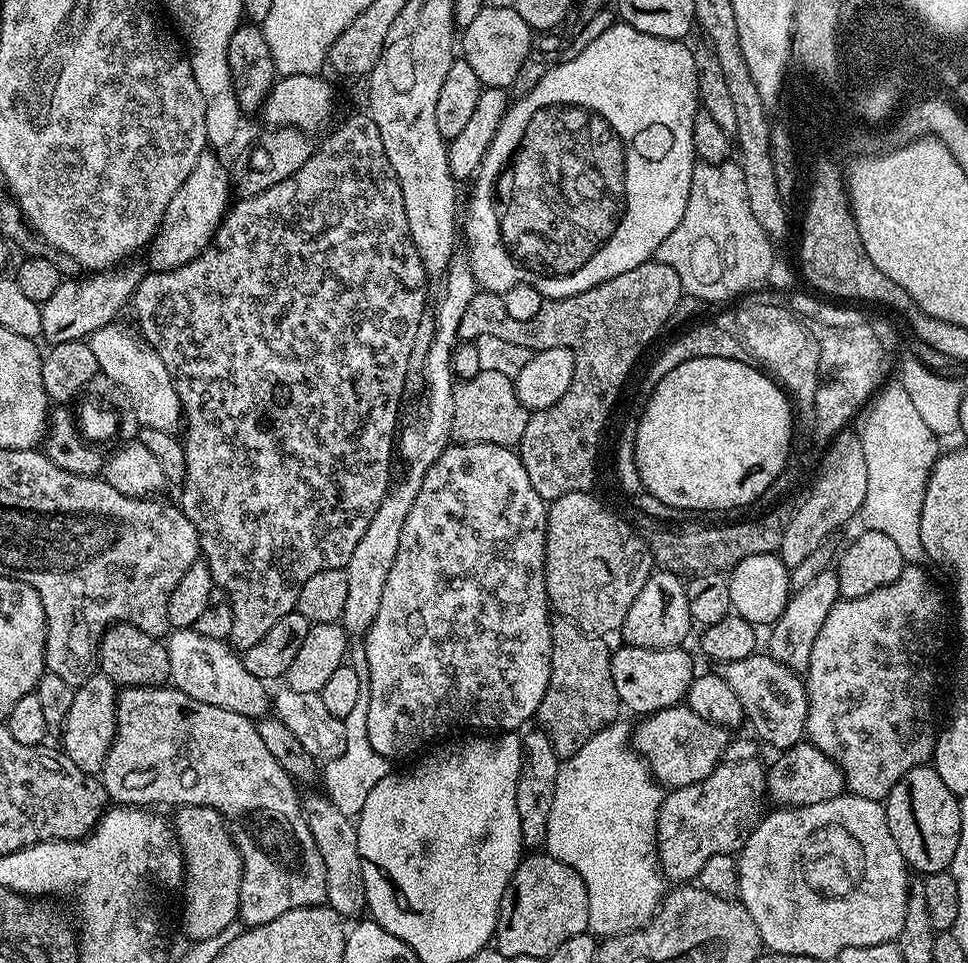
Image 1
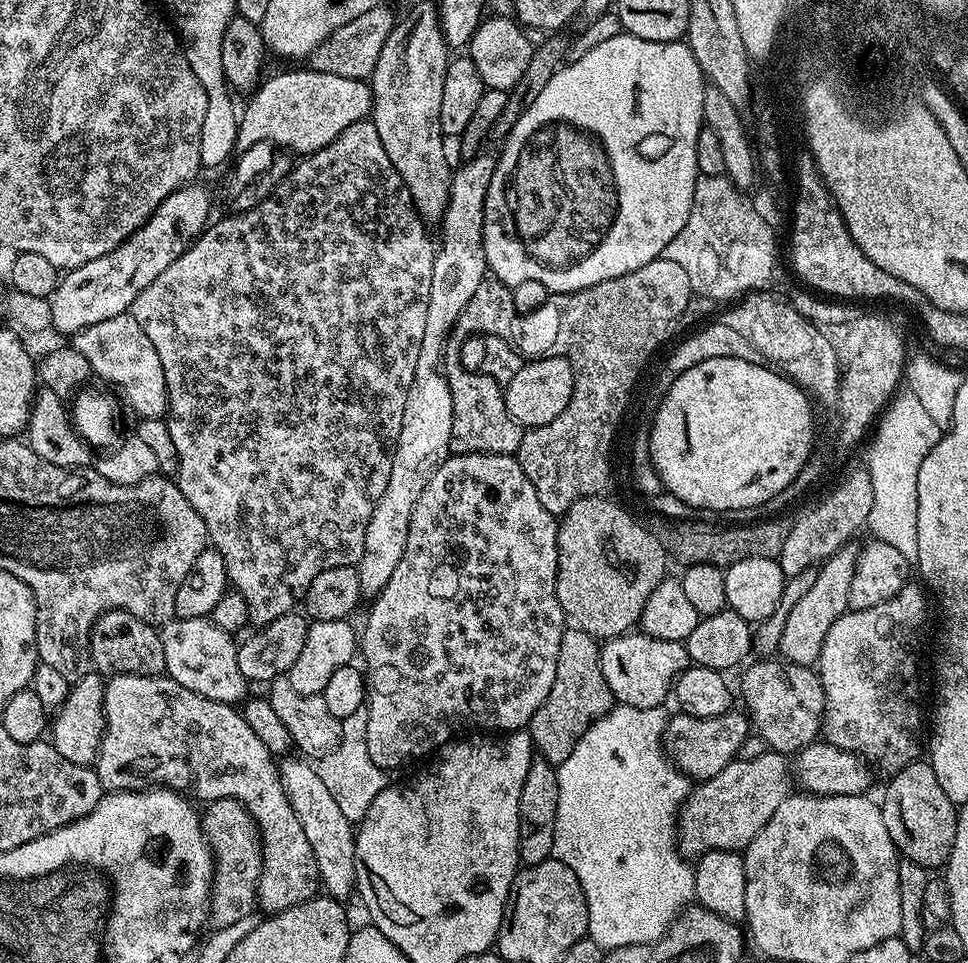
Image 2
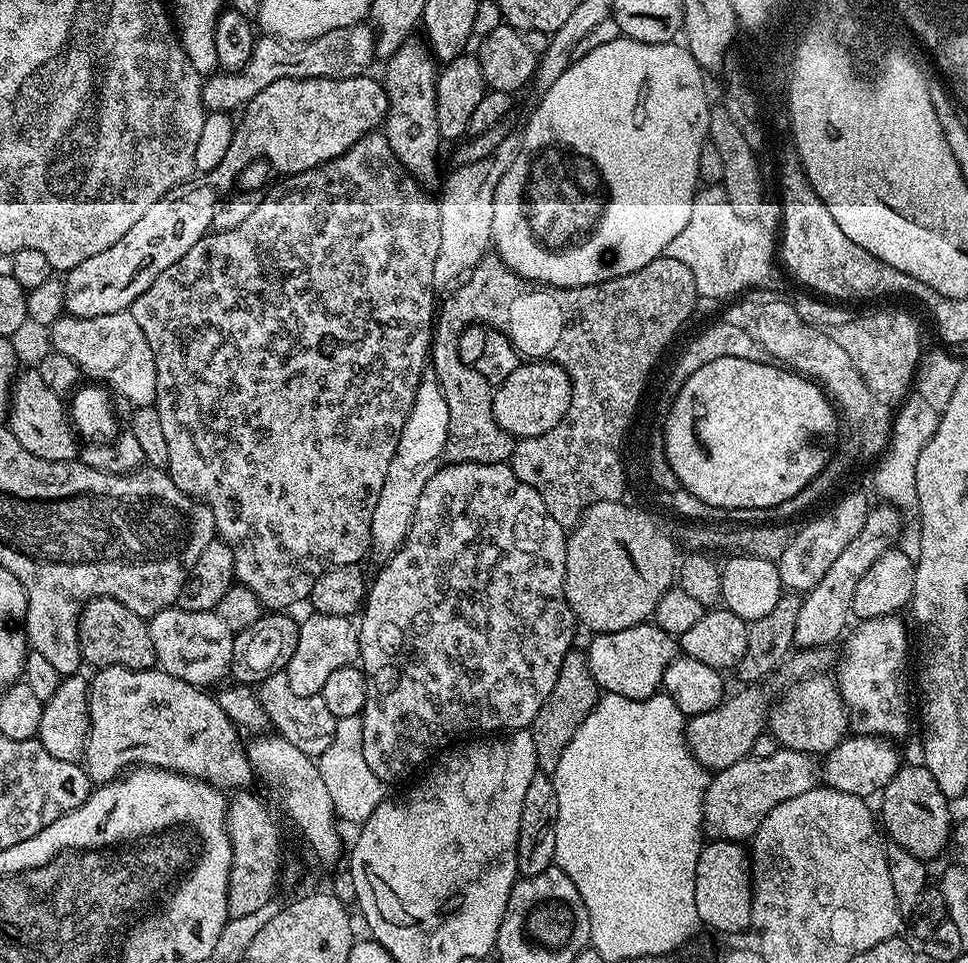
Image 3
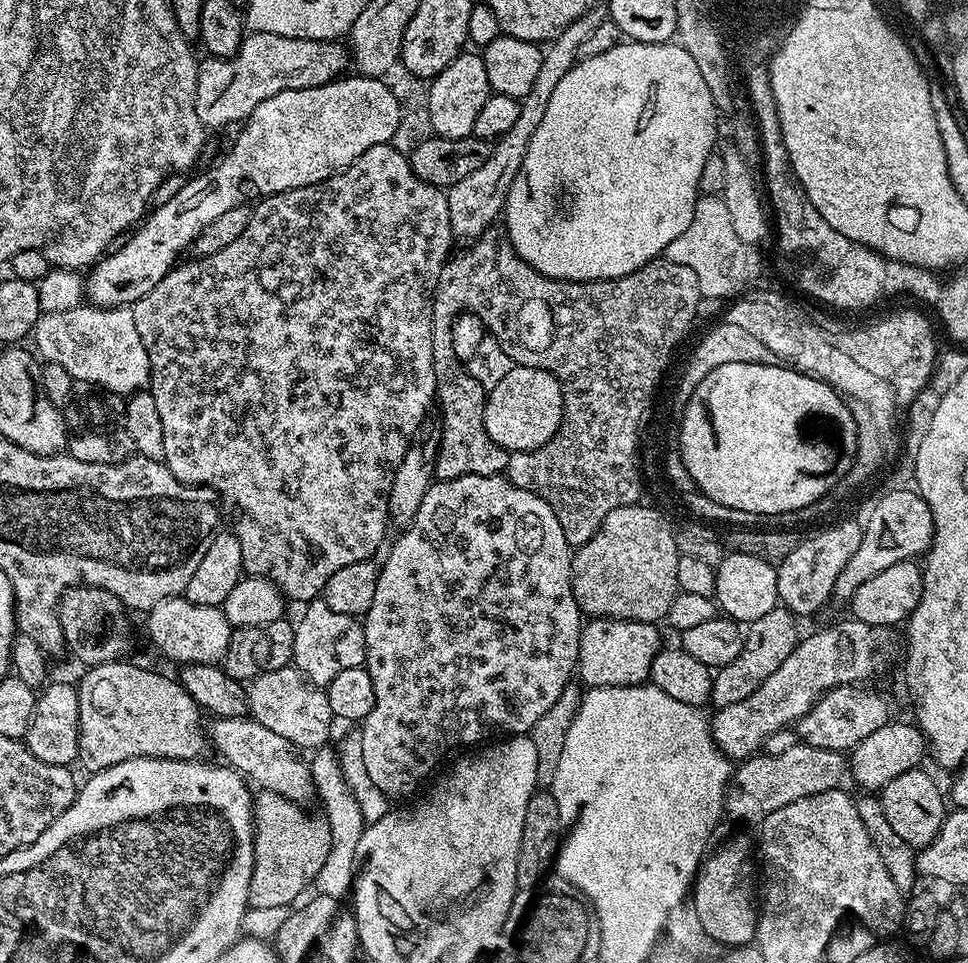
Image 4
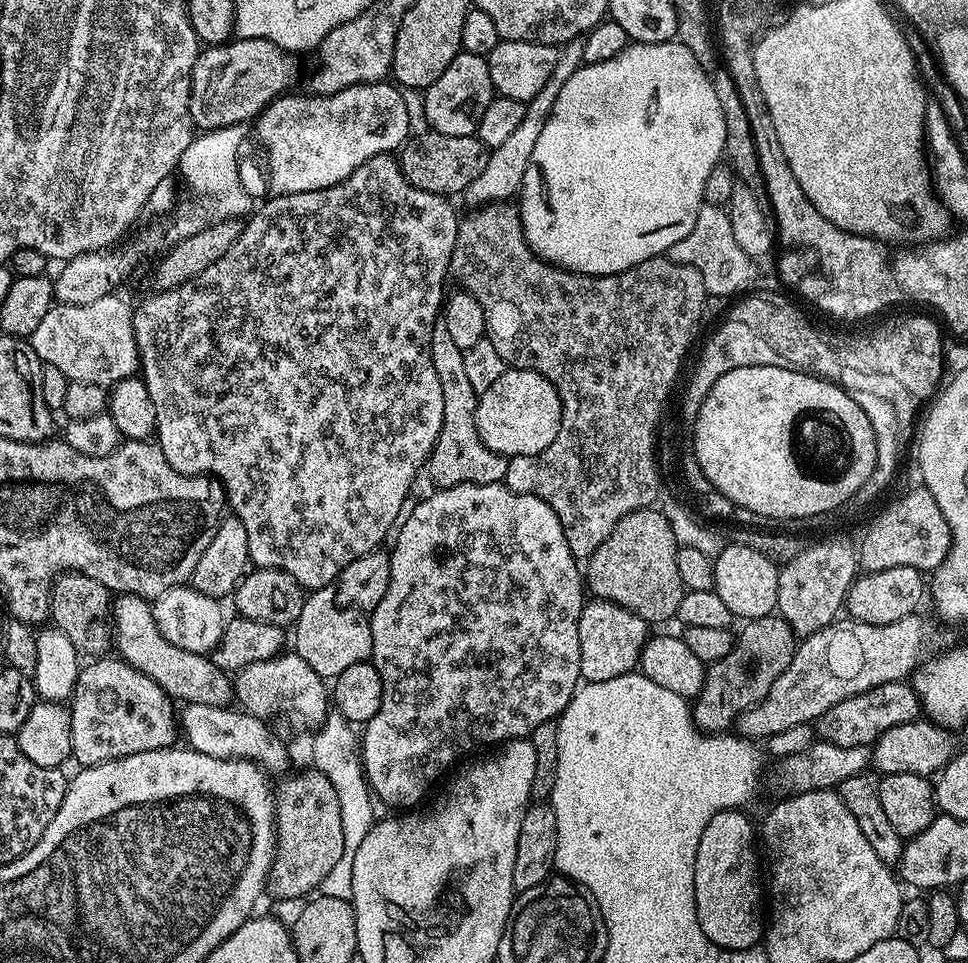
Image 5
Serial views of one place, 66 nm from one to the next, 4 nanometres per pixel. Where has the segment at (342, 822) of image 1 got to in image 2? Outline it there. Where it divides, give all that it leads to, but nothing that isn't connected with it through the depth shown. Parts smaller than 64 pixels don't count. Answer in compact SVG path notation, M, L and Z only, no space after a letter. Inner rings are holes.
M288 759L279 761L280 781L290 806L294 806L294 814L298 814L298 822L302 822L302 831L310 841L310 850L314 850L314 862L318 862L323 891L333 900L347 901L347 896L353 895L356 886L356 833L353 821L342 815L330 790L326 790L322 778L307 759Z

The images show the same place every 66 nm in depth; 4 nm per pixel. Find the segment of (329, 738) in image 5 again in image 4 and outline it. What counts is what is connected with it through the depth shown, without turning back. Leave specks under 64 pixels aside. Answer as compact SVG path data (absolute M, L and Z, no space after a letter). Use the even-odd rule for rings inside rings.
M325 746L313 756L316 757L311 757L310 767L314 792L317 797L321 796L324 799L322 814L330 826L330 838L332 839L332 850L326 856L326 862L322 862L322 870L318 870L314 888L319 895L340 900L351 893L354 877L358 871L356 851L366 825L362 818L362 810L358 810L358 802L344 780L335 751Z

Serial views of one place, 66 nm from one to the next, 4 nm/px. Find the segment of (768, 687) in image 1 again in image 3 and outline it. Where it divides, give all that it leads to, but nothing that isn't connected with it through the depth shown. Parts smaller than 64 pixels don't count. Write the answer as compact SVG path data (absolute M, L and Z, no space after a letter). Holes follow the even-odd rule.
M813 674L793 684L796 685L781 700L779 697L773 703L768 714L767 731L778 738L781 748L795 752L823 754L834 750L850 732L848 708L840 687L828 674Z

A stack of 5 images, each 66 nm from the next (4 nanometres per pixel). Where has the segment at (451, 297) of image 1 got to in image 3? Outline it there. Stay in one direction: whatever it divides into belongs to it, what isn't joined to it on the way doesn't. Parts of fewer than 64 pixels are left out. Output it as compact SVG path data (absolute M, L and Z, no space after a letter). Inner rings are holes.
M513 134L504 139L482 162L470 162L453 167L453 172L443 181L444 189L438 192L440 217L438 223L442 229L442 239L438 245L438 258L434 258L433 289L448 290L464 279L483 256L489 255L492 248L492 227L494 226L494 190L502 182L502 174L514 162L516 151L520 148L519 135ZM425 374L421 376L420 385L414 394L414 406L406 418L406 426L402 426L402 438L398 438L398 450L394 450L394 458L390 458L390 470L386 470L386 482L382 482L382 494L378 494L378 506L374 506L374 518L370 524L371 551L377 552L381 558L392 556L403 546L410 526L414 522L414 510L418 506L418 498L422 498L426 482L430 482L430 478L434 478L434 474L442 467L449 430L450 410L446 406L446 398L435 375Z

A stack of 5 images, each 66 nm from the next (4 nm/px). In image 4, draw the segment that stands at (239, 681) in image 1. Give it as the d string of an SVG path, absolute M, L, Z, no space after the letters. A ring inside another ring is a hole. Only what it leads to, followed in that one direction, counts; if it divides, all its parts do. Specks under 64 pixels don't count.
M183 595L172 596L158 602L147 613L148 636L152 644L168 660L177 660L177 665L214 664L223 661L228 643L233 634L232 625L226 622L223 607L198 606L184 599Z

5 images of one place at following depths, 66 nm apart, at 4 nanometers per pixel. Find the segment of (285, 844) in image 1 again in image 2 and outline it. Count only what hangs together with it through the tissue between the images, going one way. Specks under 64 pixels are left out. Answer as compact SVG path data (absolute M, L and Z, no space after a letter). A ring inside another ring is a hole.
M122 674L113 676L104 686L104 737L100 743L100 749L94 761L94 767L100 784L108 792L122 792L125 790L147 790L153 786L163 786L172 789L174 792L187 794L197 801L211 802L220 799L234 799L244 804L244 808L252 815L256 828L260 831L260 849L264 852L264 865L260 875L260 885L256 891L256 899L265 913L281 912L295 904L301 904L311 900L317 895L321 887L320 875L318 874L318 862L314 862L314 850L310 850L310 841L306 839L306 833L302 831L302 822L298 822L298 814L294 814L294 806L286 798L286 790L280 781L280 769L277 761L261 739L254 734L254 731L247 725L246 718L240 710L233 705L214 702L210 698L202 698L202 694L194 694L194 690L186 690L186 686L178 686L167 674L159 676L139 676L138 674Z

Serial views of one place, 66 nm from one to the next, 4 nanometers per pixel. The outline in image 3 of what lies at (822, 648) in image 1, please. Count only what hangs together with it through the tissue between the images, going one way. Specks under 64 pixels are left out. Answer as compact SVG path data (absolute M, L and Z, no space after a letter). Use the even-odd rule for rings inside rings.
M897 614L862 620L855 625L856 629L853 627L847 633L848 660L835 665L834 679L848 708L851 727L859 735L883 736L893 742L900 742L908 732L908 715L912 712L912 704L908 701L908 628L904 625L904 618Z

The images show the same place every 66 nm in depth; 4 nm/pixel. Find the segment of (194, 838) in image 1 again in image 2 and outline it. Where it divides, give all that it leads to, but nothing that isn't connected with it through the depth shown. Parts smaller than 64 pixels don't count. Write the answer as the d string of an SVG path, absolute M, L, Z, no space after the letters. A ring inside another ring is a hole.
M213 800L205 808L202 823L215 856L209 921L217 929L230 926L257 911L256 891L260 885L264 852L260 849L260 831L242 802Z

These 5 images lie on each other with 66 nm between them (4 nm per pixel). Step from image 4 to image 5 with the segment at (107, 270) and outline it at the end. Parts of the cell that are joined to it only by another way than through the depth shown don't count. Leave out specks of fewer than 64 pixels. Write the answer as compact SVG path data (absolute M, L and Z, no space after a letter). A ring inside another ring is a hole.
M395 83L359 84L329 96L291 95L276 97L254 121L256 136L268 155L268 188L272 196L302 194L306 190L334 186L350 178L350 174L370 158L383 152L395 153L409 139L408 104L404 101L405 93Z

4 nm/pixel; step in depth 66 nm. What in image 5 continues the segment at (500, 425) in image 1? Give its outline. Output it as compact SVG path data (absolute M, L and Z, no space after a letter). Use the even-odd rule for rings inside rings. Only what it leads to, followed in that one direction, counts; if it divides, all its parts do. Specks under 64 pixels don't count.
M438 322L434 326L434 334L430 338L430 358L434 362L434 374L438 374L438 382L442 386L442 430L438 434L436 444L432 447L432 452L428 456L426 473L430 479L436 483L437 489L458 486L459 484L499 484L503 481L508 469L509 457L500 456L478 434L476 425L476 402L478 394L474 386L470 386L470 377L466 375L466 362L464 352L458 350L458 346L450 338L443 322Z

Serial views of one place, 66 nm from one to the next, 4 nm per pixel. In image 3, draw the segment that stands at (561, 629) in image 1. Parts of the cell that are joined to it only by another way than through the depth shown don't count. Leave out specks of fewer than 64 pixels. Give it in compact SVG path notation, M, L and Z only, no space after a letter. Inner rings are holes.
M579 650L568 652L562 662L562 670L558 672L558 682L554 682L554 690L550 690L550 698L546 698L542 710L538 710L530 725L536 751L536 767L541 773L550 774L558 766L562 750L570 746L570 738L574 738L578 726L582 726L590 710L594 710L601 695L602 690L594 682L594 674L590 674L587 655Z

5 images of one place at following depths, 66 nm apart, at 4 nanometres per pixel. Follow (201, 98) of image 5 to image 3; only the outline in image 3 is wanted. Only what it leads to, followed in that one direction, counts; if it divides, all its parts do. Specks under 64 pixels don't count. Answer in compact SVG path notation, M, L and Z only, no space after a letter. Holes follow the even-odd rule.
M361 22L349 28L330 30L313 40L283 40L277 36L261 35L250 54L250 62L241 72L216 72L203 81L203 102L211 112L232 112L243 109L248 101L270 82L282 78L354 78L365 75L377 59L376 33L367 23Z

